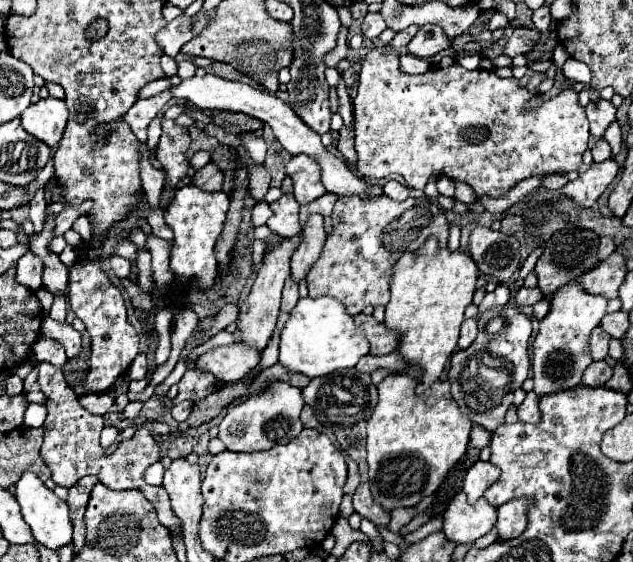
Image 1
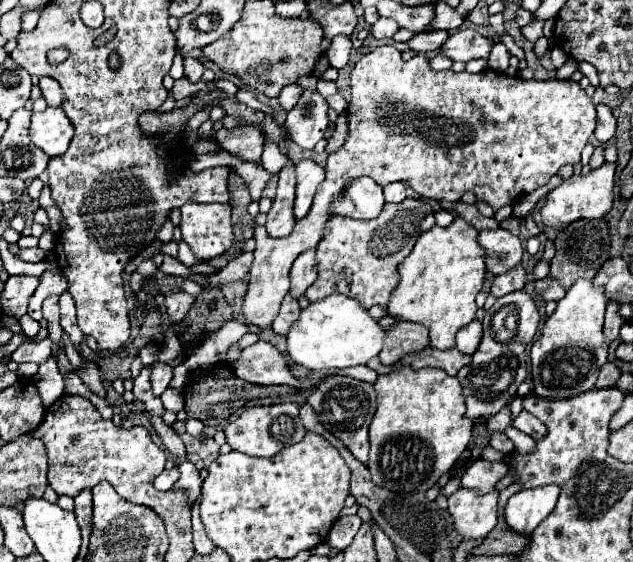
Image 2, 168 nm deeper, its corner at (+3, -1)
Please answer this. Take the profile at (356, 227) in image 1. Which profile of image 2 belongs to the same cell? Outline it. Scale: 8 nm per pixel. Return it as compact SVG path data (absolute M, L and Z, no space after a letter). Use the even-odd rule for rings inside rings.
M404 199L402 203L386 203L376 219L360 221L332 215L324 227L318 253L318 279L306 289L308 301L318 301L332 293L344 293L356 299L364 309L372 305L388 305L388 297L396 287L396 267L412 251L418 233L434 227L434 209L424 199Z

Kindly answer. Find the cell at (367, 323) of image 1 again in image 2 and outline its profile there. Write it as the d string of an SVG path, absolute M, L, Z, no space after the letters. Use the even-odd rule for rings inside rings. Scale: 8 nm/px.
M398 321L384 335L384 347L380 351L380 361L384 365L394 365L406 353L414 353L428 347L428 329L416 323Z

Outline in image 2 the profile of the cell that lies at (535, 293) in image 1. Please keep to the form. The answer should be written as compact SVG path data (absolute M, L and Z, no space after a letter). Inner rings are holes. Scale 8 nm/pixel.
M544 277L544 279L538 279L538 281L534 283L534 293L536 293L538 297L542 297L544 301L550 301L550 299L558 301L560 297L564 297L566 289L564 289L562 285L558 285L556 281L552 281L550 277Z

